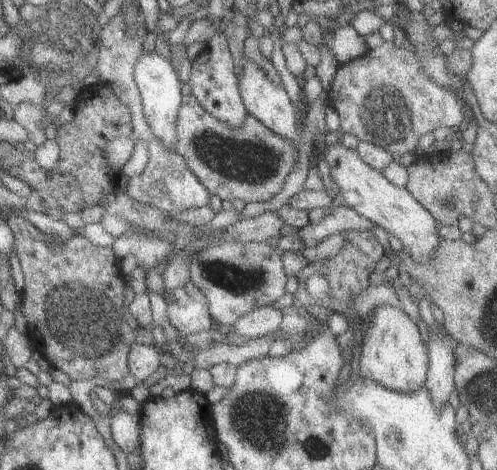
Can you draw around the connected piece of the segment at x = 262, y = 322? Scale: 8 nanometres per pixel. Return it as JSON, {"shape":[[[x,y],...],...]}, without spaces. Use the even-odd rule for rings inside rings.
{"shape":[[[263,306],[263,308],[255,308],[255,310],[247,312],[245,316],[241,316],[239,320],[235,320],[235,324],[229,326],[229,332],[237,332],[243,338],[255,340],[255,338],[263,338],[267,334],[277,332],[281,322],[283,322],[281,310],[275,310],[273,306]]]}

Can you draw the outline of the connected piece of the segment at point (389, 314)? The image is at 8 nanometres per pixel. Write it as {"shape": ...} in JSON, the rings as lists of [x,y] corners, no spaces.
{"shape":[[[375,306],[365,322],[367,328],[363,330],[361,344],[357,344],[359,376],[397,392],[413,392],[415,388],[421,388],[427,376],[427,344],[421,342],[415,322],[405,316],[401,308],[393,306]]]}

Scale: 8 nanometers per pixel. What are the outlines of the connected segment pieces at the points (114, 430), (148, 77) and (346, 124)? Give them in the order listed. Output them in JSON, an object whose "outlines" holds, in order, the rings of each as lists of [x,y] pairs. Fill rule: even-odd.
{"outlines":[[[[121,408],[117,412],[111,412],[109,428],[113,442],[127,454],[127,452],[139,452],[139,414],[127,414]]],[[[141,50],[135,68],[133,68],[133,80],[139,88],[139,96],[141,96],[141,106],[143,106],[143,116],[151,128],[151,132],[155,134],[155,138],[161,140],[161,144],[165,144],[167,150],[173,150],[173,144],[177,140],[177,132],[175,132],[175,118],[177,118],[177,110],[181,106],[181,78],[177,74],[177,70],[173,68],[171,60],[163,58],[161,54],[157,54],[155,50],[145,52]]],[[[405,38],[399,46],[395,42],[381,42],[363,56],[337,66],[327,92],[327,106],[339,116],[341,134],[349,132],[359,142],[371,142],[389,154],[417,152],[419,136],[443,126],[457,130],[463,122],[467,104],[451,88],[439,86],[423,70],[419,54]]]]}

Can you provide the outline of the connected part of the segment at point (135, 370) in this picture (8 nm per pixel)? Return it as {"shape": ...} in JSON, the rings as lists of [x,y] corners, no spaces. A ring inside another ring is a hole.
{"shape":[[[131,344],[127,354],[127,368],[129,374],[139,382],[149,382],[155,378],[155,370],[159,364],[165,364],[165,354],[155,346],[143,346],[143,344]]]}

